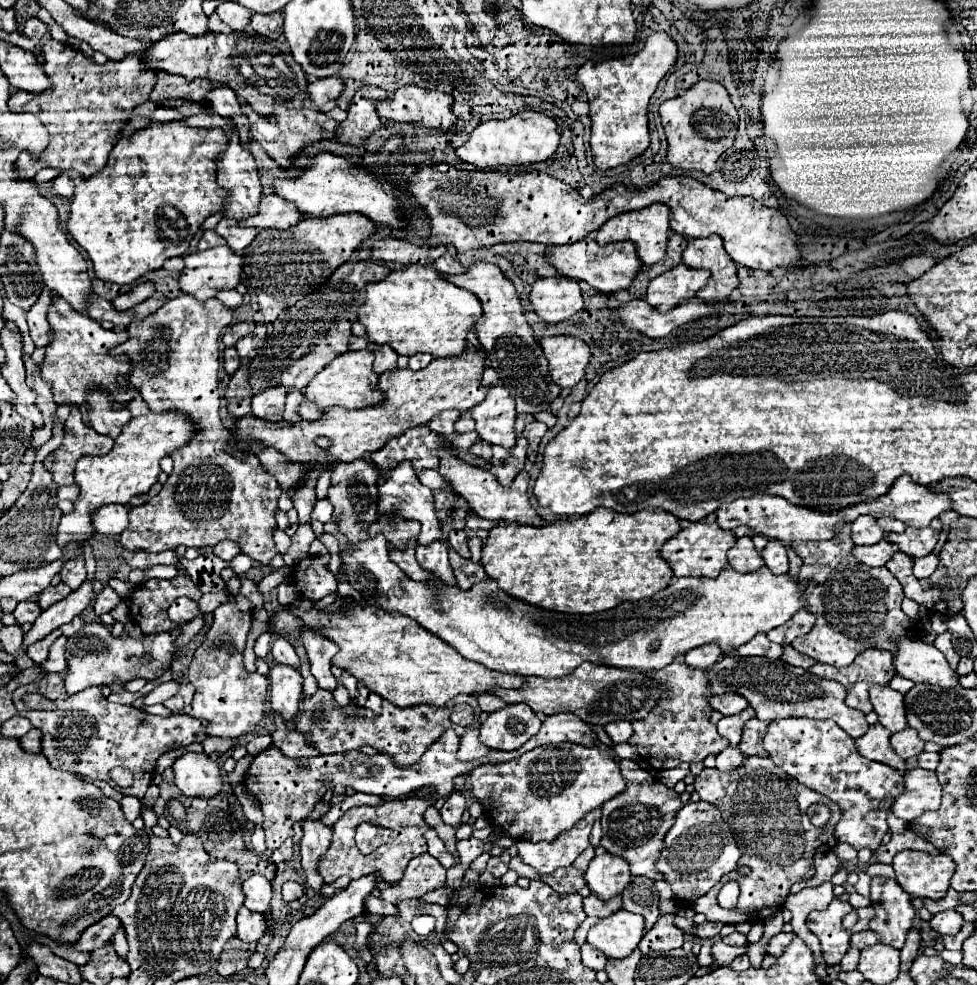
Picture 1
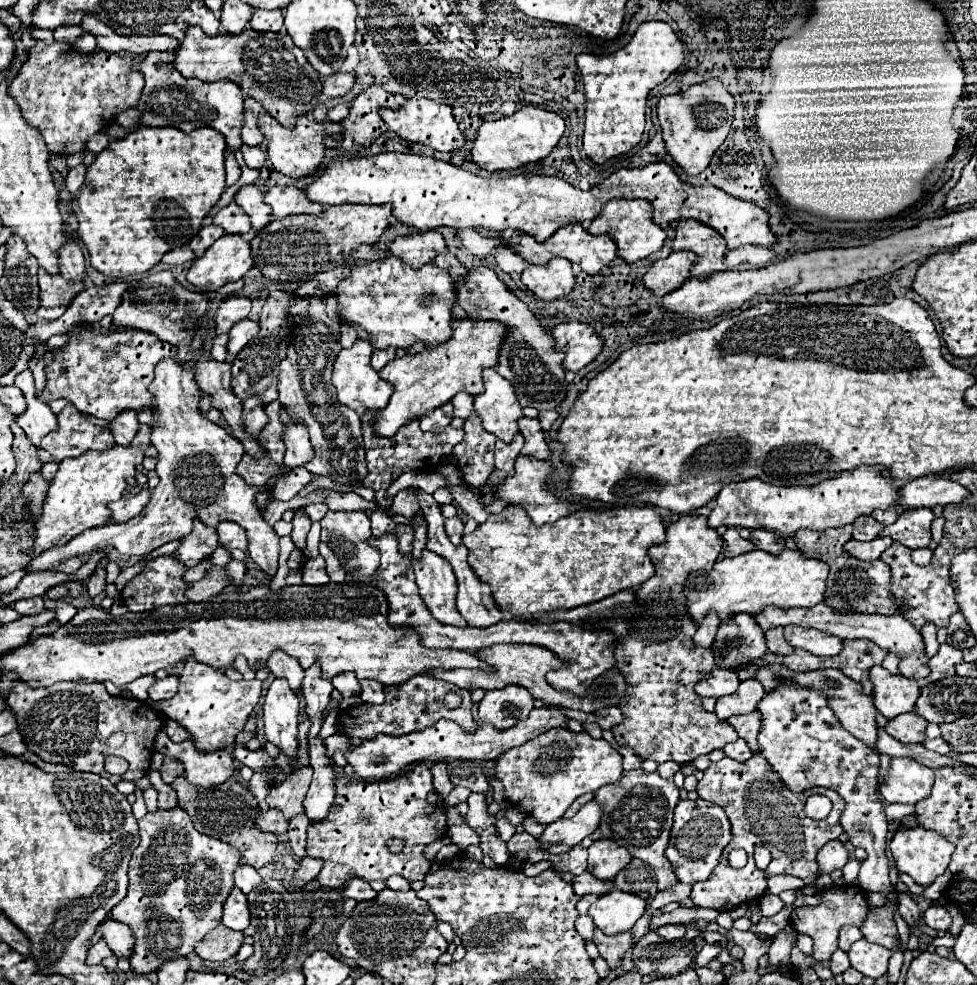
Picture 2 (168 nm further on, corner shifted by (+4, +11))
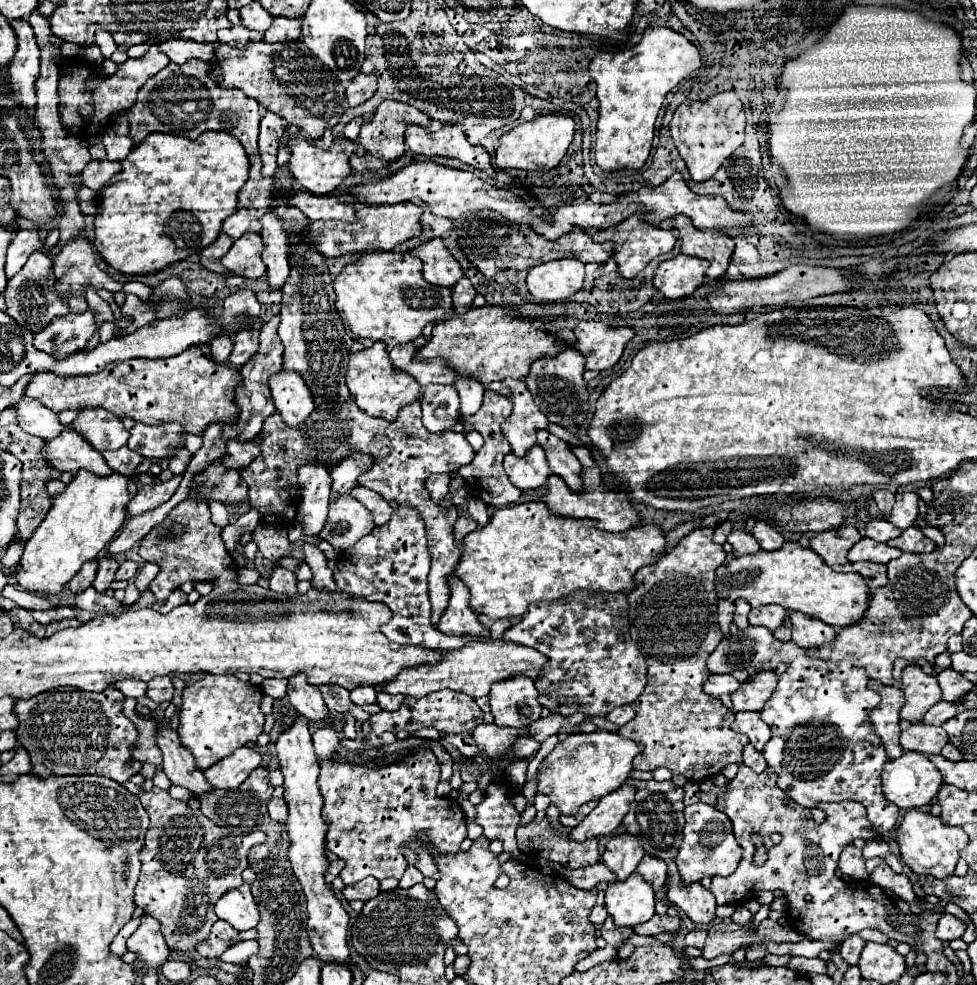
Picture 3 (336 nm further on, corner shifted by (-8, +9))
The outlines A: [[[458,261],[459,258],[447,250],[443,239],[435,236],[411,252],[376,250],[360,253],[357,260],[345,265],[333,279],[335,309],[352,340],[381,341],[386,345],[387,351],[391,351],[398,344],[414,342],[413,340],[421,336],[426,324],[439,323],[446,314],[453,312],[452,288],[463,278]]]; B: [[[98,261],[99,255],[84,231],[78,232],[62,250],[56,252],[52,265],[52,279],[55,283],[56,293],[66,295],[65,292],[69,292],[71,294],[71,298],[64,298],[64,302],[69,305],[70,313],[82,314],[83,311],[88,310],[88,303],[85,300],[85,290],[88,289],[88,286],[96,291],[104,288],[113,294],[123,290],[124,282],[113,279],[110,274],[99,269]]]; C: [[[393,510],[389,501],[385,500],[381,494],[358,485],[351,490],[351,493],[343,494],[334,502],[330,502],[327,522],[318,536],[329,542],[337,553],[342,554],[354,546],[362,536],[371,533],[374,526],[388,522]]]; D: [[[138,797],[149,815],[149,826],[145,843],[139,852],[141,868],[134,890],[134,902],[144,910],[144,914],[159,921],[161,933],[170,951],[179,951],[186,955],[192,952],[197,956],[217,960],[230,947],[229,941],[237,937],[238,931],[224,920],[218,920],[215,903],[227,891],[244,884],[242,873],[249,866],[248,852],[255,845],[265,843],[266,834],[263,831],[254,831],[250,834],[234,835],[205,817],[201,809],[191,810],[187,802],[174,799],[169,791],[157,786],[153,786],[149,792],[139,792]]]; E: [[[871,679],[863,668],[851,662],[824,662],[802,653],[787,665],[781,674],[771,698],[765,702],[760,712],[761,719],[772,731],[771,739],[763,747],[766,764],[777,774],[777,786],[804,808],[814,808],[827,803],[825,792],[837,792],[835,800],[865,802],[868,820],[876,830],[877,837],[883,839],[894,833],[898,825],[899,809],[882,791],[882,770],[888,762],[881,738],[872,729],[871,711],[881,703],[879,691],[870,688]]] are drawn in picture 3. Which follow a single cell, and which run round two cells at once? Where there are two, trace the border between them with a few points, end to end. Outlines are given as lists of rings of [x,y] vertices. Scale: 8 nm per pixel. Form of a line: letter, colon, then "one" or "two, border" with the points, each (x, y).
A: two, border (409, 253), (419, 259), (421, 275), (427, 281), (433, 285), (451, 289)
B: one
C: two, border (349, 495), (354, 497), (371, 514), (371, 519), (376, 525)
D: two, border (218, 921), (195, 947), (195, 952)
E: one

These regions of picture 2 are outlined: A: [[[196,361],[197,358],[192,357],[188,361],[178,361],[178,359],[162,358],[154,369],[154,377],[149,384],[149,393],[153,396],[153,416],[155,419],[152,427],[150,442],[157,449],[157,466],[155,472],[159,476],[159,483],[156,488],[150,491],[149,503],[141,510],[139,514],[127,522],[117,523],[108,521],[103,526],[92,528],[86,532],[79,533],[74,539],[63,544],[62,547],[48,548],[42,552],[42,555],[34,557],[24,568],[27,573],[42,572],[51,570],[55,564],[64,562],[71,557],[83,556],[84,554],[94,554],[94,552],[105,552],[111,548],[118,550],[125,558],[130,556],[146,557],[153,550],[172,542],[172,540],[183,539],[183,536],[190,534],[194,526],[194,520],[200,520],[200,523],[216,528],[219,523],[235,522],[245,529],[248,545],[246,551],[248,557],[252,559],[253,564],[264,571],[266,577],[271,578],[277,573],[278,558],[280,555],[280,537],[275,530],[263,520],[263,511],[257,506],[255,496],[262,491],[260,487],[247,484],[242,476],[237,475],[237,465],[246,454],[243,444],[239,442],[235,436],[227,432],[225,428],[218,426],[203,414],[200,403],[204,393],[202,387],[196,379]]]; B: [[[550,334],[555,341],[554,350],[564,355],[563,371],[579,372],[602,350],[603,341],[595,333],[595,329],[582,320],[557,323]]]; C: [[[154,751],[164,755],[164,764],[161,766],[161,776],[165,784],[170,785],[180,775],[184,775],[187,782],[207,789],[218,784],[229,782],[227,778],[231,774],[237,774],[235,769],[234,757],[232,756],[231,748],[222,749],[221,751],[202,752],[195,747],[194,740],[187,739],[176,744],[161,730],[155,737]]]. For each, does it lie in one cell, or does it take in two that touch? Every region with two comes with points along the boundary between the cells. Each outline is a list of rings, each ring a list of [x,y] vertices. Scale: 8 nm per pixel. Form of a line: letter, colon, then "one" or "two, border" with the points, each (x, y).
A: one
B: one
C: two, border (164, 757), (169, 756), (175, 759), (182, 766), (184, 774)

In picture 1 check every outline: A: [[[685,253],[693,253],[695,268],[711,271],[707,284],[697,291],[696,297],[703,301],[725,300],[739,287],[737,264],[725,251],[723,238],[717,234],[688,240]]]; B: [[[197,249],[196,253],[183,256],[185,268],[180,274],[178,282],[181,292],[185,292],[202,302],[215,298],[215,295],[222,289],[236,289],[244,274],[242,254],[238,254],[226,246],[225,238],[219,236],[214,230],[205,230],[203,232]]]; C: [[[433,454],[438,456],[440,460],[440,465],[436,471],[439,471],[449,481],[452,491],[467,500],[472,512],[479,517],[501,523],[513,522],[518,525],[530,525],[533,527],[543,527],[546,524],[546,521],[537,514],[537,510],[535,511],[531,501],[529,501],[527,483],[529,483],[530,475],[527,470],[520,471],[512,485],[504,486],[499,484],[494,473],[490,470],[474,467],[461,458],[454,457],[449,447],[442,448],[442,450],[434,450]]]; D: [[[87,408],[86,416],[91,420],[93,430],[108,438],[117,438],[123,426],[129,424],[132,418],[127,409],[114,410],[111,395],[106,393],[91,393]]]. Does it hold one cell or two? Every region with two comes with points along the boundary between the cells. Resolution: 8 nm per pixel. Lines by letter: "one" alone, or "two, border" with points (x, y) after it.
A: one
B: two, border (225, 246), (216, 245), (204, 250), (198, 250)
C: one
D: one

